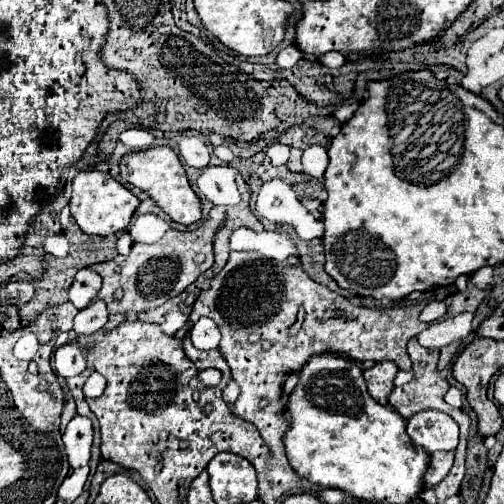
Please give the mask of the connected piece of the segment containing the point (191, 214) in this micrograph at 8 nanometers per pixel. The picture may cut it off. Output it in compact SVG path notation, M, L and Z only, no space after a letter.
M152 146L148 150L124 156L120 162L120 176L126 182L130 182L132 186L144 190L174 222L190 226L200 220L200 198L190 188L188 178L186 178L186 170L172 148Z

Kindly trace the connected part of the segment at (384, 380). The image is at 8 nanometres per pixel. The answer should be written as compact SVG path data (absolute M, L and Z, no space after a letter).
M378 362L372 368L364 370L368 392L376 402L386 404L392 388L394 388L396 372L398 372L398 366L394 362Z

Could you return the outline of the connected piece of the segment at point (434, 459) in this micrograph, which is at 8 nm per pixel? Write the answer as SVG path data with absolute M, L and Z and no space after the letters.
M434 452L430 456L430 464L424 474L424 486L426 488L436 486L450 472L452 462L454 462L454 452Z

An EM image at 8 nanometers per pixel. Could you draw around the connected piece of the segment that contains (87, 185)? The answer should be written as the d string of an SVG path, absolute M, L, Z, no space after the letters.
M82 170L72 180L72 198L68 206L70 206L72 218L86 234L106 236L128 228L138 204L140 200L130 190L126 190L120 182L116 182L110 174L104 174L98 170Z

